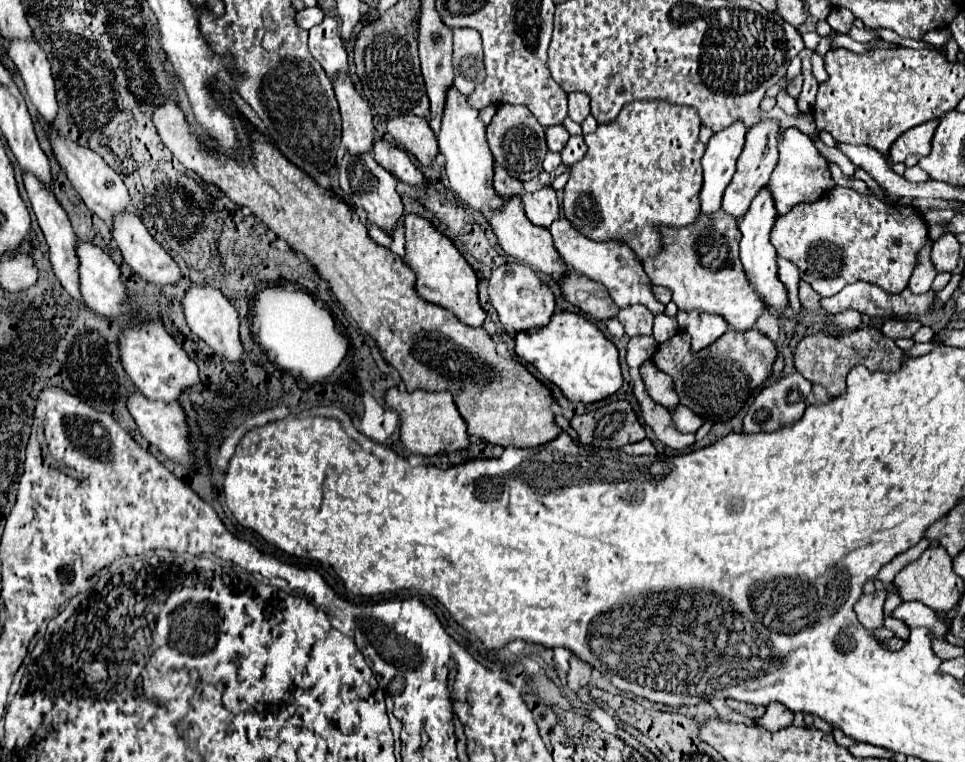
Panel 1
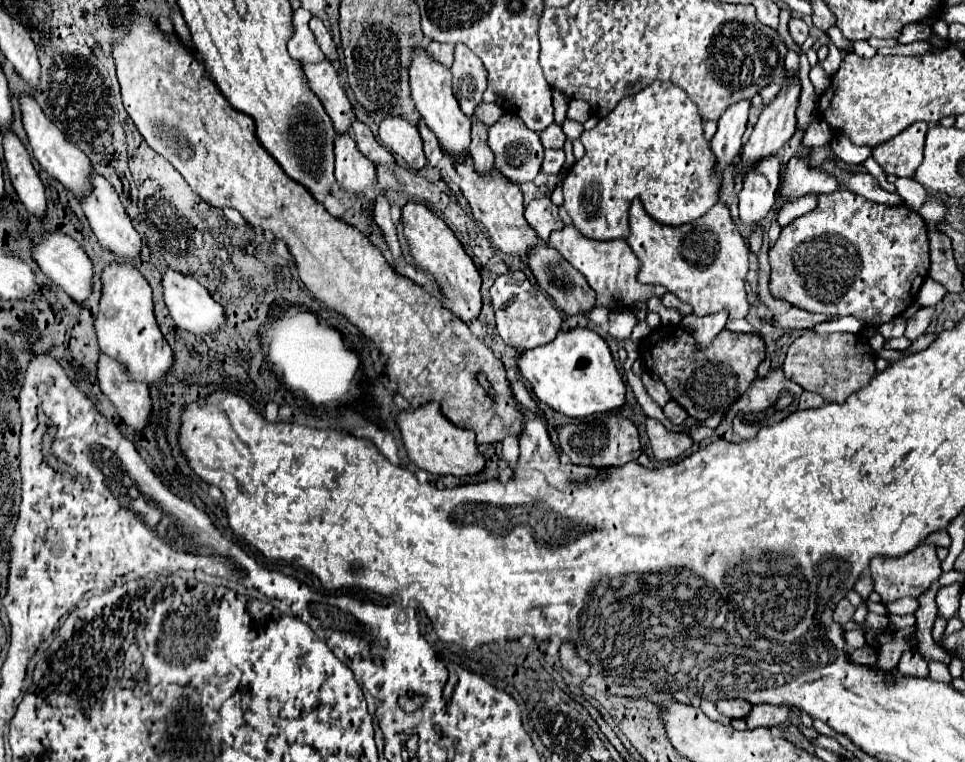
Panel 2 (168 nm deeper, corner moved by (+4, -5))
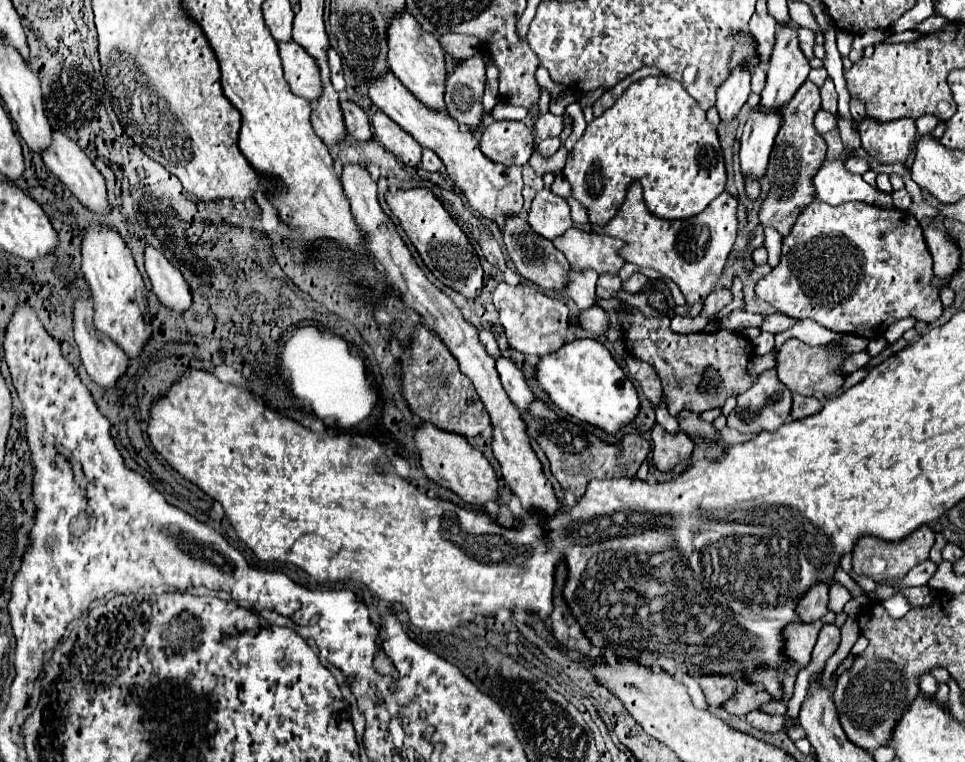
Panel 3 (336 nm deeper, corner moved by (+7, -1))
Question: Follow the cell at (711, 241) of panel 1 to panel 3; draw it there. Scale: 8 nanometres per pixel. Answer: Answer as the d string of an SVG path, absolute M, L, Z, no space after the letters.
M633 183L627 191L625 205L619 209L617 217L611 219L605 227L599 227L593 231L603 233L609 237L619 237L625 241L625 249L621 249L623 259L639 265L639 267L651 267L659 271L665 279L671 279L679 285L681 293L687 299L687 305L703 303L705 297L715 291L719 277L723 275L727 255L733 249L733 243L737 239L737 199L731 197L727 191L723 191L717 199L709 203L705 211L691 219L683 221L667 221L651 215L645 207L643 195L641 195L641 183Z

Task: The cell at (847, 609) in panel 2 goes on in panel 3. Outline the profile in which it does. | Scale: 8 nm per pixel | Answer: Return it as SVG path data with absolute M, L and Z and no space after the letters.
M815 585L807 597L799 603L799 617L803 617L803 623L813 623L829 613L829 587L827 585Z

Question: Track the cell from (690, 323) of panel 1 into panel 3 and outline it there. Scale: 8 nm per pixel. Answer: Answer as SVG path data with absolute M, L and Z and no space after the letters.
M721 289L721 291L711 293L711 295L705 299L705 303L703 303L701 315L703 315L703 317L715 317L725 305L731 303L731 299L733 299L733 295L731 295L731 291L727 291L727 289Z

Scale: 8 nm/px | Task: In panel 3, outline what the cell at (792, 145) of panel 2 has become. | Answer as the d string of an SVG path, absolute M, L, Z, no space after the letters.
M811 81L803 83L795 97L783 109L783 123L775 137L775 145L771 151L771 165L767 171L767 179L771 181L771 191L761 205L759 219L763 225L773 225L781 235L787 235L795 217L813 201L811 197L811 177L823 163L825 157L825 141L815 133L813 117L821 107L819 87Z

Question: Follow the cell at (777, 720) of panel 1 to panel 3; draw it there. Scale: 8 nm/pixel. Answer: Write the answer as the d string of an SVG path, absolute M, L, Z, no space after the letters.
M745 685L727 705L723 705L729 713L737 717L745 717L751 711L757 711L761 705L771 703L773 697L765 689L757 689L757 685Z

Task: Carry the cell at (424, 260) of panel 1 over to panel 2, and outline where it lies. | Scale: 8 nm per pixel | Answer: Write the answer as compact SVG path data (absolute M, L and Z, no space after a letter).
M408 201L402 207L402 225L404 225L404 237L410 245L410 251L416 259L416 263L420 267L428 269L428 273L434 277L434 281L442 287L440 301L444 303L444 307L450 309L452 313L456 313L456 317L460 317L466 323L470 319L478 317L480 307L482 307L482 297L480 297L482 279L480 279L480 273L478 273L474 261L464 251L462 243L456 239L452 229L436 213L432 213L426 205L414 203L414 201Z

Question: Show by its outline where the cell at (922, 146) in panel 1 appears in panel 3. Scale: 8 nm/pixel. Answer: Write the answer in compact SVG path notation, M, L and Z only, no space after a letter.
M863 117L859 123L859 135L863 149L875 161L885 165L905 163L917 139L917 125L913 119L881 123Z

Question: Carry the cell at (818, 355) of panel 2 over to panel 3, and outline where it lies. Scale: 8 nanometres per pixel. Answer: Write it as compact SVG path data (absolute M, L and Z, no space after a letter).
M789 339L779 349L779 365L777 365L779 379L791 389L791 393L827 401L829 397L839 393L845 385L845 373L841 373L841 365L843 365L843 359L847 357L847 353L837 351L835 347L837 347L837 343L811 347L799 339Z

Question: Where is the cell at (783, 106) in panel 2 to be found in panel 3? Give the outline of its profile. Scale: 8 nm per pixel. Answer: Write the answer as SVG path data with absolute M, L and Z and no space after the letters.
M779 27L775 49L767 69L767 85L761 93L761 109L765 113L781 113L797 89L805 83L811 67L797 43L797 33L791 27Z

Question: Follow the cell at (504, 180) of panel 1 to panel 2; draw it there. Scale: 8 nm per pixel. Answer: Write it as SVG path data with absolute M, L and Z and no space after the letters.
M472 117L470 155L472 155L478 171L488 171L494 167L494 155L486 143L486 133L488 133L488 127L482 121L478 121L476 117Z

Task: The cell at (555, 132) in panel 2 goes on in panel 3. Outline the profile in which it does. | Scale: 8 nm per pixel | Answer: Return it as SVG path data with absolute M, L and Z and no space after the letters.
M545 113L539 117L539 121L535 123L535 139L549 139L549 137L559 137L559 133L563 131L563 119L553 115L553 113Z

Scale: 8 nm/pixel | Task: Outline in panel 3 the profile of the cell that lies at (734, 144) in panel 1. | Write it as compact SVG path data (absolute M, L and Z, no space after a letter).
M747 67L735 69L729 73L727 81L717 89L717 111L721 121L733 121L741 107L747 103L747 97L751 93L749 89L751 71Z

